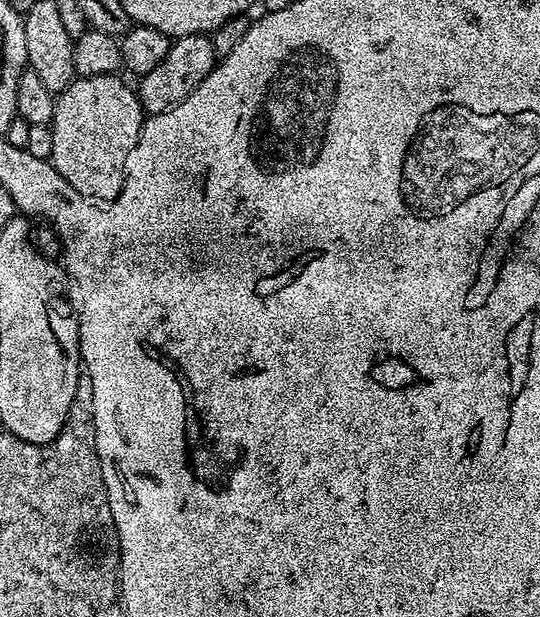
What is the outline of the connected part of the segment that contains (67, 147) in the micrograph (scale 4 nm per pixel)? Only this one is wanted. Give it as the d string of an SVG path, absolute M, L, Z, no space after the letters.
M87 75L74 78L67 89L63 89L56 96L53 104L53 122L51 128L54 135L54 147L51 162L55 169L63 175L64 180L83 195L83 197L99 201L112 201L123 189L125 184L125 166L127 153L135 149L139 141L139 133L143 122L141 100L131 86L117 75Z

